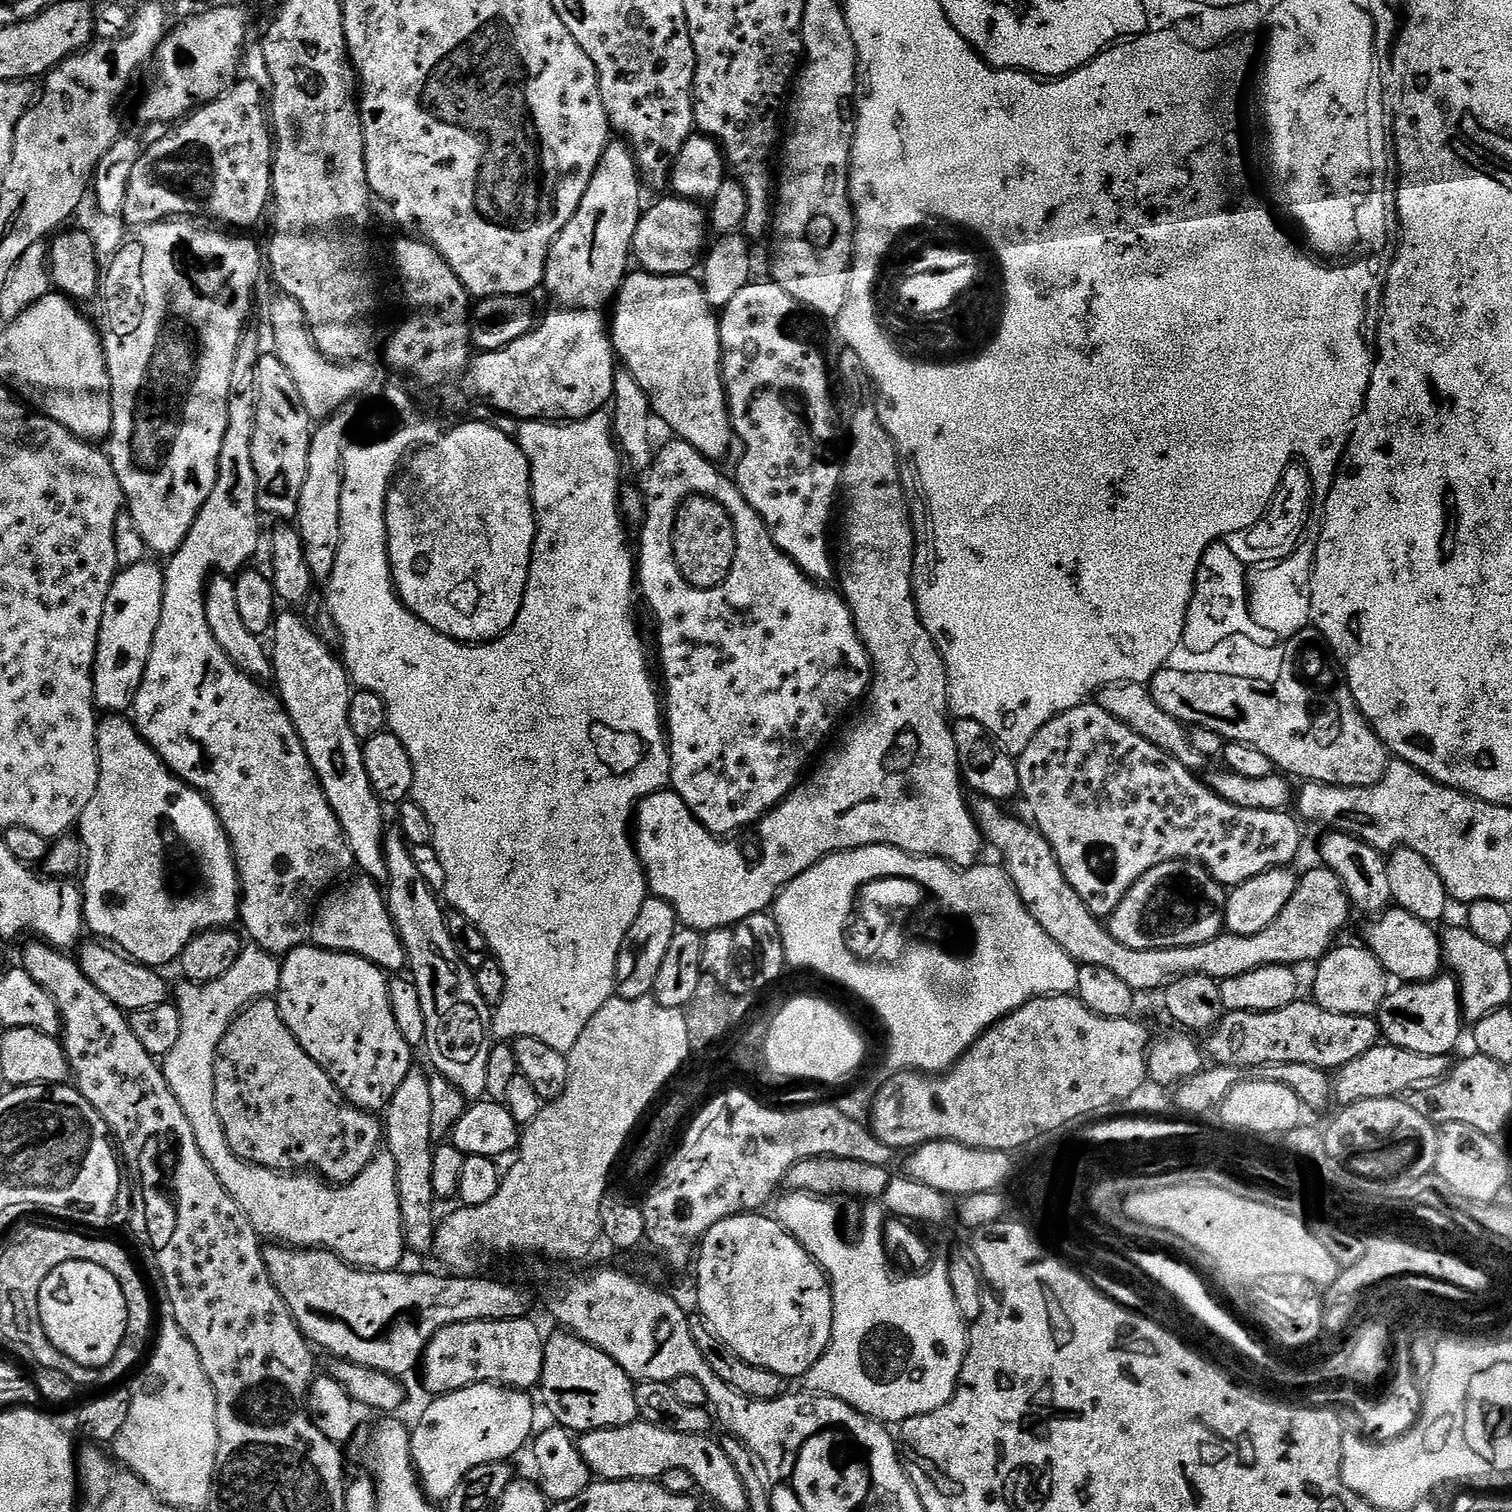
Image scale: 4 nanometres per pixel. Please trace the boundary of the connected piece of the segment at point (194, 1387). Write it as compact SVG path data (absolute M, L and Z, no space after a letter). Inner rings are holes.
M170 1314L165 1315L164 1329L161 1332L159 1329L151 1356L143 1365L144 1373L137 1378L136 1385L131 1385L130 1418L126 1418L126 1426L122 1426L118 1438L112 1441L111 1455L173 1509L200 1508L203 1504L205 1507L212 1499L220 1441L216 1425L216 1395L206 1378L206 1370L202 1370L198 1350L194 1350Z

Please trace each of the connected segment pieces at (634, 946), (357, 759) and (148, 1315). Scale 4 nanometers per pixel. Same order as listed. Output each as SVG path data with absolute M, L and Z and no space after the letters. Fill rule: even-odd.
M655 898L642 902L642 910L638 910L638 918L634 918L634 926L630 926L630 930L626 930L626 938L622 942L622 950L618 954L615 995L619 999L637 1000L643 996L653 995L658 970L662 970L666 950L670 950L670 938L674 938L677 930L676 912L669 904Z
M284 610L277 615L271 629L270 637L272 636L272 644L270 640L270 659L272 662L272 671L274 673L274 684L280 687L278 691L278 699L284 708L288 712L288 717L294 722L294 730L298 734L298 738L302 742L302 746L306 750L306 754L310 758L312 768L316 771L316 777L320 780L320 789L326 794L326 798L330 802L330 806L334 810L334 814L338 818L338 822L342 826L344 831L344 837L346 842L350 846L352 851L352 858L357 869L361 868L363 875L367 879L374 880L377 882L387 881L388 878L388 867L384 861L384 834L386 831L386 823L384 824L384 811L386 811L385 805L379 798L376 797L376 791L370 786L370 778L366 774L366 762L364 761L364 749L362 747L362 741L354 734L354 730L350 730L350 702L352 701L354 692L350 687L350 677L348 675L347 668L344 667L343 663L338 659L337 653L327 648L322 641L316 637L316 632L303 620L300 616L295 616L295 611Z
M66 1230L64 1235L60 1236L60 1244L64 1244L64 1240L68 1240L68 1256L81 1256L82 1262L94 1262L94 1266L102 1266L106 1270L110 1270L110 1274L114 1274L118 1286L122 1286L122 1294L126 1298L126 1310L128 1311L126 1334L122 1338L122 1346L118 1346L118 1354L114 1354L111 1362L102 1369L106 1373L106 1386L119 1385L123 1381L120 1379L136 1363L139 1365L149 1351L150 1341L154 1336L154 1328L152 1332L152 1296L148 1293L148 1288L144 1285L144 1280L140 1277L140 1272L136 1269L131 1254L122 1245L115 1244L112 1240L103 1240L100 1236L83 1236L82 1233L74 1230Z

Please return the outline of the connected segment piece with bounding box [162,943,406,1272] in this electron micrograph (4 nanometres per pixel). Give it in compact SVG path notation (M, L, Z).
M249 943L240 952L238 962L230 966L222 978L214 978L214 982L194 984L180 982L174 988L174 1003L182 1018L182 1031L178 1034L178 1042L174 1050L163 1057L164 1077L176 1099L175 1107L180 1108L180 1116L190 1122L190 1130L194 1130L194 1142L198 1142L198 1150L202 1150L202 1158L214 1170L218 1182L238 1202L242 1214L250 1218L250 1226L268 1242L279 1242L293 1248L322 1248L335 1252L340 1259L357 1268L373 1272L391 1272L401 1267L400 1259L406 1256L404 1227L402 1226L402 1206L398 1198L398 1170L394 1166L394 1158L388 1151L382 1150L348 1184L335 1185L315 1174L297 1174L295 1172L275 1172L266 1166L258 1166L238 1158L234 1150L230 1150L230 1142L226 1142L226 1134L222 1130L222 1122L218 1118L218 1110L214 1102L214 1062L216 1051L230 1026L238 1014L242 1014L256 1000L267 1000L275 997L280 991L281 961L273 953L262 950L257 944Z

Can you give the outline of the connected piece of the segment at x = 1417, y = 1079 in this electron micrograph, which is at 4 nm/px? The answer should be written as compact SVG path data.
M1381 1042L1375 1044L1362 1058L1346 1062L1346 1066L1335 1069L1331 1077L1332 1094L1335 1103L1347 1106L1354 1102L1373 1100L1374 1098L1400 1098L1411 1088L1424 1088L1435 1085L1452 1071L1453 1061L1448 1056L1434 1054L1414 1054L1398 1046Z

